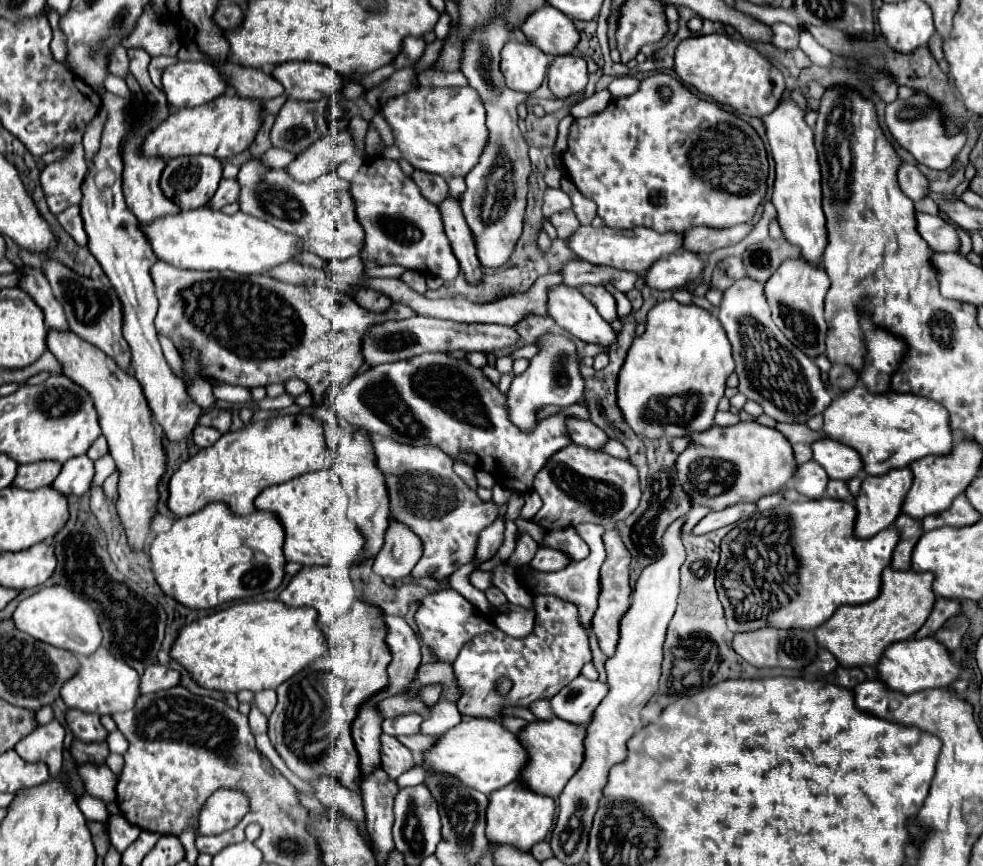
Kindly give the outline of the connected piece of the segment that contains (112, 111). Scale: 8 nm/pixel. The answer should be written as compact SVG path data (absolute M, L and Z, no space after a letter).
M106 92L103 97L103 109L107 112L106 125L100 139L100 149L94 155L86 179L82 183L82 221L88 233L88 249L102 265L102 271L110 279L120 303L122 303L122 337L126 339L132 351L132 369L134 377L142 385L144 397L152 411L152 421L162 427L162 435L168 441L186 441L198 417L202 415L202 407L192 401L184 383L172 373L168 367L162 347L156 337L154 317L158 309L158 301L154 295L154 283L148 275L152 263L156 263L156 255L148 247L144 233L138 227L138 219L128 209L124 195L122 195L122 159L116 149L120 147L120 139L124 137L128 123L126 123L126 107L130 103L126 99Z

